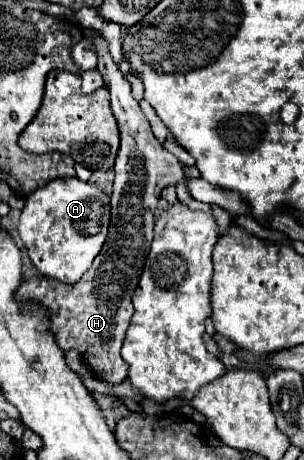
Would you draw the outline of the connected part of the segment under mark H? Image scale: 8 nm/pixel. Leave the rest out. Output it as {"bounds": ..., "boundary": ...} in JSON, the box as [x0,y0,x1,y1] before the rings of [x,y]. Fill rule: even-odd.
{"bounds":[19,28,183,384],"boundary":[[[85,28],[85,36],[91,38],[91,42],[95,42],[95,50],[99,54],[97,70],[101,72],[101,76],[105,80],[105,88],[111,94],[111,110],[113,110],[115,120],[119,124],[119,136],[121,136],[121,148],[117,152],[117,160],[115,160],[115,180],[113,180],[113,194],[111,194],[111,226],[109,226],[107,242],[103,244],[103,250],[95,258],[93,266],[83,274],[83,278],[77,284],[69,286],[69,284],[63,284],[59,280],[45,278],[45,276],[27,278],[23,282],[23,286],[19,288],[19,298],[31,298],[31,300],[37,300],[39,304],[49,308],[49,312],[51,312],[51,332],[55,334],[57,344],[63,348],[63,352],[73,350],[73,348],[79,350],[85,356],[87,366],[93,370],[93,374],[97,378],[105,378],[105,380],[109,380],[113,384],[119,384],[127,376],[127,364],[123,362],[119,350],[121,350],[129,320],[133,316],[131,296],[133,296],[133,292],[137,288],[143,264],[145,264],[147,254],[151,250],[151,238],[153,238],[153,226],[155,226],[155,214],[153,212],[157,210],[157,202],[161,200],[161,190],[183,178],[183,172],[181,172],[183,164],[173,154],[169,154],[161,146],[161,142],[153,136],[151,126],[149,126],[145,114],[141,112],[139,102],[131,94],[129,80],[125,78],[125,74],[117,68],[117,64],[109,56],[107,42],[101,38],[101,34],[97,30]]]}

